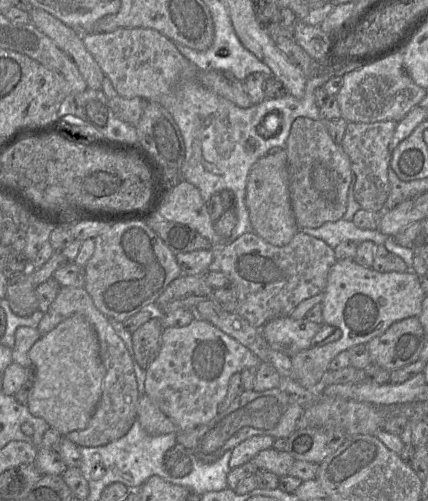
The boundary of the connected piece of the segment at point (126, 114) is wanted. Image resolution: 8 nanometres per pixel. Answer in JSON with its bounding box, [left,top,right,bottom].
[102,75,148,127]

